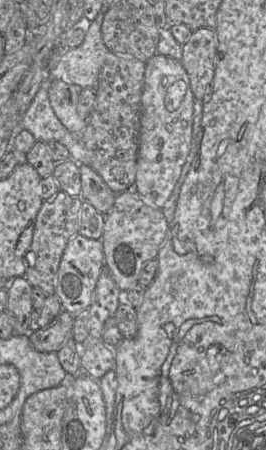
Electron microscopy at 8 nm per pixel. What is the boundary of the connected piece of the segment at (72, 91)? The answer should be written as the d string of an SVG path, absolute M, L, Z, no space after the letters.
M59 80L53 81L49 89L50 104L57 118L76 138L81 138L86 127L86 120L78 114L81 89L83 88Z

